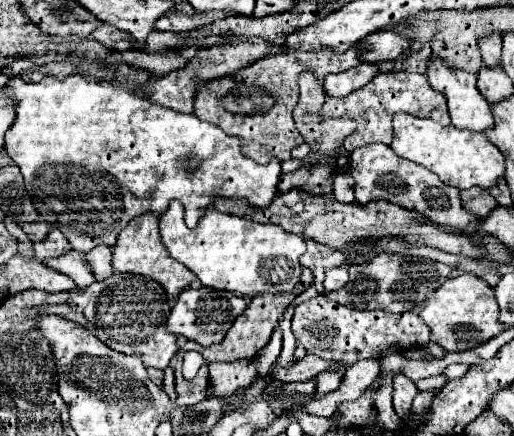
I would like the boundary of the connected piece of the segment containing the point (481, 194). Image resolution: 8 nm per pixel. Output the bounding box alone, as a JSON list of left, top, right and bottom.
[461,187,497,219]

